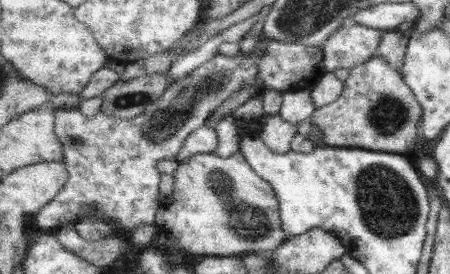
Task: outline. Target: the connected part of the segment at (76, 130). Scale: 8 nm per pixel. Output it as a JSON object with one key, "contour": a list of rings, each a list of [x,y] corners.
{"contour":[[[256,45],[255,52],[249,53],[246,58],[239,56],[224,56],[217,54],[202,66],[198,66],[191,74],[176,79],[174,83],[166,86],[162,98],[150,103],[134,118],[123,119],[114,117],[100,110],[94,116],[87,118],[79,108],[70,110],[57,110],[55,112],[54,132],[62,146],[62,162],[68,170],[68,180],[64,187],[50,202],[34,214],[38,228],[50,230],[54,226],[74,225],[82,214],[100,214],[102,218],[110,220],[112,224],[125,230],[134,230],[138,226],[152,226],[155,223],[156,210],[160,208],[158,186],[160,184],[160,171],[157,163],[166,159],[174,159],[181,146],[196,128],[204,125],[206,119],[216,108],[222,109],[224,101],[232,97],[232,93],[246,87],[257,79],[258,57],[265,51],[263,45]]]}

